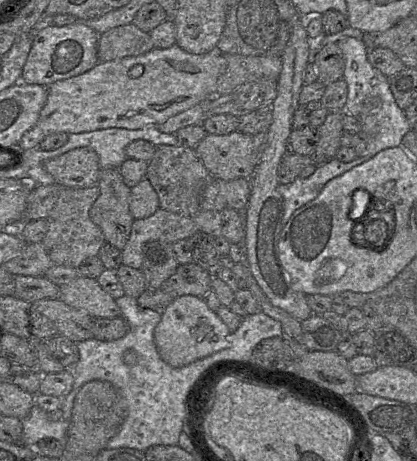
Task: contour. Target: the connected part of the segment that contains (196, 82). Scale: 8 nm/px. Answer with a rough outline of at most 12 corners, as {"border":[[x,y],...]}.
{"border":[[176,43],[47,87],[19,151],[137,130],[216,96],[217,49]]}

